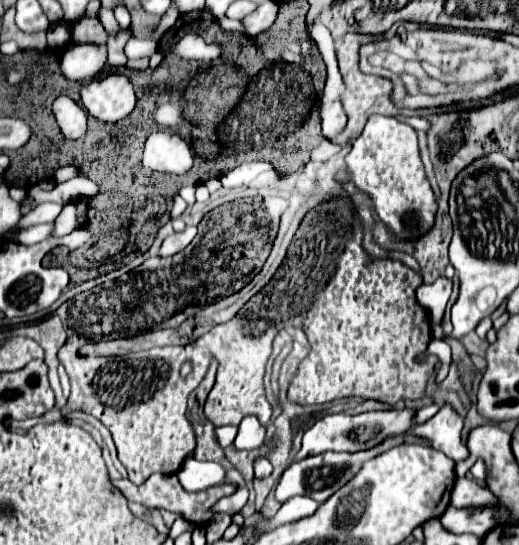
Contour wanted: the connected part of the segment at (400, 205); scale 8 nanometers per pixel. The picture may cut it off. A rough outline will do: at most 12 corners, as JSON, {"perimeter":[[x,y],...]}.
{"perimeter":[[373,115],[345,161],[397,241],[433,229],[417,131]]}

